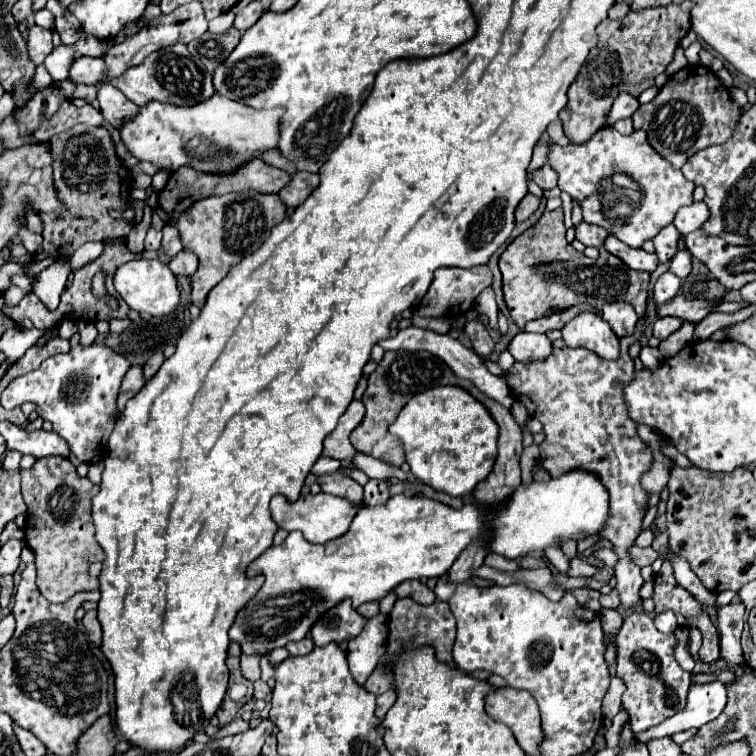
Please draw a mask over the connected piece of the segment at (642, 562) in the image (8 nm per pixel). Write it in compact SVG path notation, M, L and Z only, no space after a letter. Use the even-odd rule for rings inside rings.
M632 546L632 548L630 548L630 558L632 558L632 562L638 564L638 566L650 566L650 564L658 558L658 554L656 554L652 548Z

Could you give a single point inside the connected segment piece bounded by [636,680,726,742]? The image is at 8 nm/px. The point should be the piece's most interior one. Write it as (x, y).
(705, 702)

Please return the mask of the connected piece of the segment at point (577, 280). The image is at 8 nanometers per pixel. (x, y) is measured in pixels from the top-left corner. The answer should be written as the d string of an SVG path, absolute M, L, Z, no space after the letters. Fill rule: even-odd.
M560 208L554 212L546 210L530 230L508 244L500 256L500 272L510 316L520 328L524 328L528 320L550 316L578 304L588 304L600 312L608 302L628 302L634 306L638 316L644 316L646 312L650 274L628 268L620 258L604 248L596 260L576 252L566 242L564 216Z

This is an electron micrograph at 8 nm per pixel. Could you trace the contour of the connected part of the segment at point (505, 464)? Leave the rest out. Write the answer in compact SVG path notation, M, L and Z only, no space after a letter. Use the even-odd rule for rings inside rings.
M486 400L486 408L492 412L494 420L498 422L500 426L500 440L498 440L498 458L496 458L496 464L494 464L494 470L490 472L490 476L486 480L482 480L476 488L474 488L474 500L478 504L498 504L498 502L504 502L512 492L514 488L520 484L520 454L522 454L522 432L520 432L520 426L516 424L514 416L510 414L510 410L504 410L498 402L492 402L492 400Z

